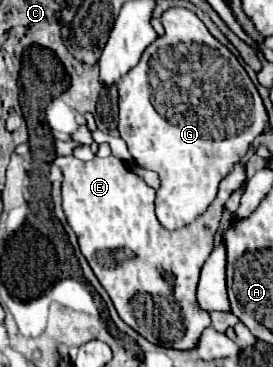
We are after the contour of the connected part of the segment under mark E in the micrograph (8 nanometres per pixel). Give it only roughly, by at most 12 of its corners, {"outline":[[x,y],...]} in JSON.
{"outline":[[58,156],[62,208],[120,318],[192,350],[242,160],[192,224],[118,158]]}

